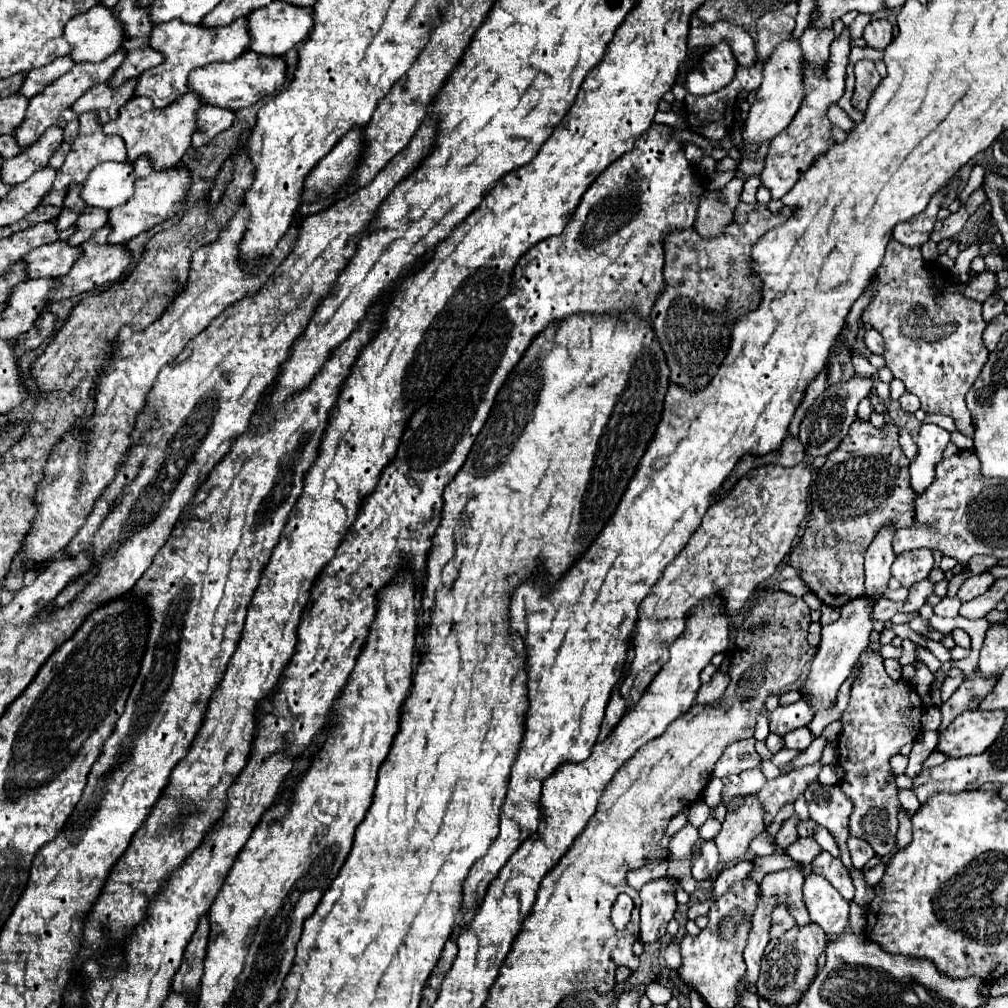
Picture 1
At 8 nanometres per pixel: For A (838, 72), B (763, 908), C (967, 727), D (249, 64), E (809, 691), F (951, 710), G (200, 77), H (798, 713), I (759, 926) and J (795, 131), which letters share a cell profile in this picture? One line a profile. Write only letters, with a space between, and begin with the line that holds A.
A J
B I
C
D G
E
F
H

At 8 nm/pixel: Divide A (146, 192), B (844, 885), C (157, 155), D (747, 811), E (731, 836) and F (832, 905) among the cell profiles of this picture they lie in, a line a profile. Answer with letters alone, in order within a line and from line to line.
A
B
C
D E
F

